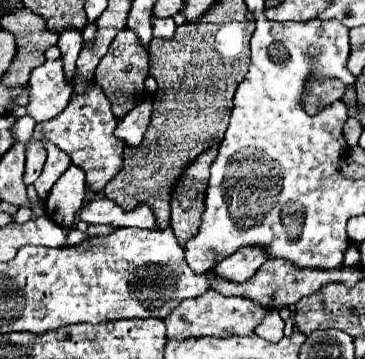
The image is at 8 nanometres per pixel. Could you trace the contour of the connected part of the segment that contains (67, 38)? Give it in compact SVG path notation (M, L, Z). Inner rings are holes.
M69 27L67 31L59 33L59 43L57 47L61 49L61 59L65 63L65 75L73 83L75 81L75 61L79 57L79 51L83 47L83 35L81 29Z

